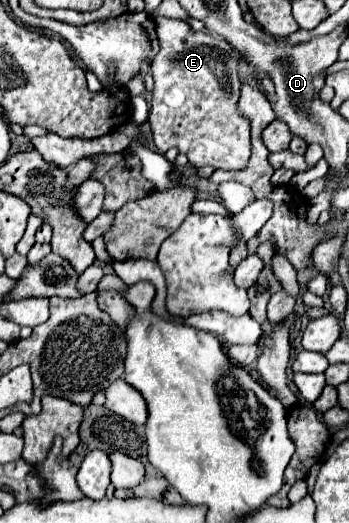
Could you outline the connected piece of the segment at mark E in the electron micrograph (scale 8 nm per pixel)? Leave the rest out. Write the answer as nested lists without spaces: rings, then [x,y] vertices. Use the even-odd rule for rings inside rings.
[[[156,17],[156,33],[160,41],[160,51],[152,61],[152,109],[150,109],[150,129],[158,151],[166,153],[170,147],[178,147],[180,153],[188,155],[190,165],[204,167],[212,165],[216,169],[244,169],[250,159],[250,121],[238,113],[236,103],[240,97],[240,79],[236,75],[236,53],[220,37],[212,37],[204,31],[192,31],[182,19]]]

